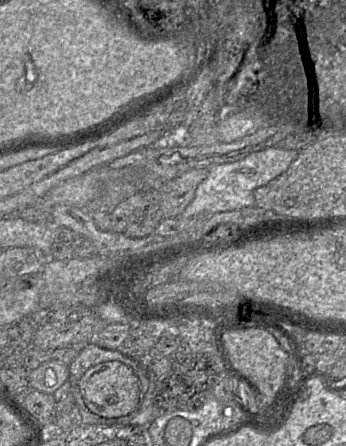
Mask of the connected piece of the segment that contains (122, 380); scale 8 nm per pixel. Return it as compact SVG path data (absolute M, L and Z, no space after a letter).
M103 362L89 368L79 380L79 389L87 408L102 418L131 414L140 404L140 386L132 369L121 362Z

